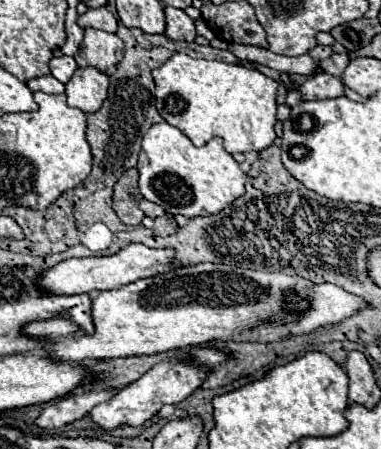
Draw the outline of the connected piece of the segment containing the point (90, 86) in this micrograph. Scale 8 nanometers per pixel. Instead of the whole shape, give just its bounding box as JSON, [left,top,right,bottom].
[66,67,108,113]

